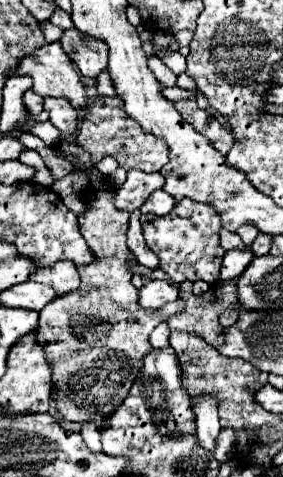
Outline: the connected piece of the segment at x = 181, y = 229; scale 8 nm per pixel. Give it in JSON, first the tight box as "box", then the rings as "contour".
{"box":[141,198,225,284],"contour":[[[185,198],[179,200],[175,204],[175,210],[171,210],[171,214],[167,216],[143,214],[141,226],[143,226],[143,236],[147,246],[151,248],[151,252],[159,256],[161,270],[165,270],[173,278],[173,282],[177,284],[185,280],[189,282],[203,280],[207,284],[217,282],[225,250],[219,244],[221,218],[213,206],[199,204]]]}

